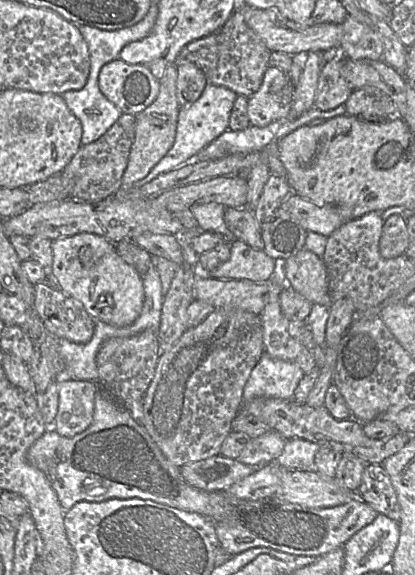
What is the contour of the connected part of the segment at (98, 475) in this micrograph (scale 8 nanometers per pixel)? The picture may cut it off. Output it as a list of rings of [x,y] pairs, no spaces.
[[[98,385],[90,426],[73,437],[61,436],[53,428],[49,428],[29,448],[27,460],[46,475],[64,513],[81,501],[102,502],[111,498],[151,500],[196,512],[211,519],[215,524],[219,545],[232,556],[253,547],[269,547],[294,555],[323,556],[343,546],[356,532],[370,524],[378,515],[370,505],[359,498],[334,507],[308,508],[275,497],[248,500],[238,498],[226,489],[205,491],[195,488],[183,479],[180,467],[172,464],[164,456],[141,423],[136,422],[124,406],[116,402]]]

